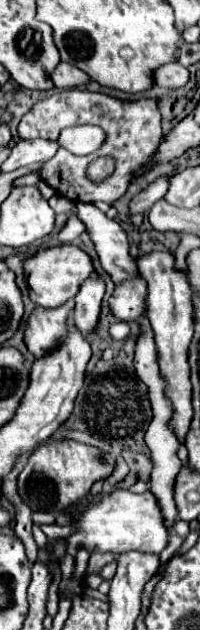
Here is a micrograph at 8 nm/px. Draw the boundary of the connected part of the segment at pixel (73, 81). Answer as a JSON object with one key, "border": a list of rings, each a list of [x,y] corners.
{"border":[[[59,62],[59,66],[49,74],[49,78],[57,90],[79,88],[89,82],[89,76],[83,70],[79,70],[73,64],[67,64],[67,62]]]}

